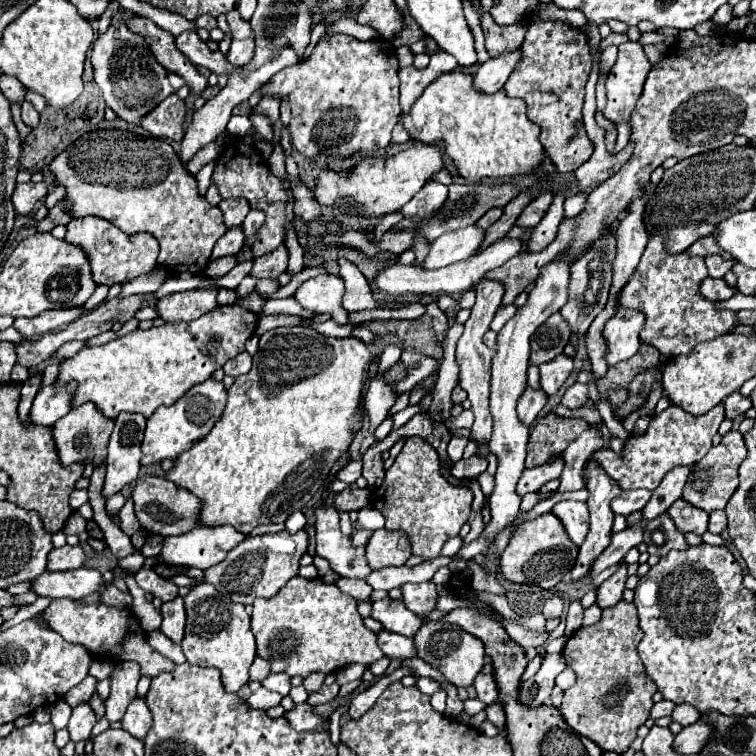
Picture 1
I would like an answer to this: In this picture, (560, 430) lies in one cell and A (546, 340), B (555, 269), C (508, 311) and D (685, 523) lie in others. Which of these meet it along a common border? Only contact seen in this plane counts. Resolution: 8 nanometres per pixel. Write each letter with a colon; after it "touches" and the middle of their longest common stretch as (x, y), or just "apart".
A: apart
B: touches (526, 449)
C: apart
D: apart

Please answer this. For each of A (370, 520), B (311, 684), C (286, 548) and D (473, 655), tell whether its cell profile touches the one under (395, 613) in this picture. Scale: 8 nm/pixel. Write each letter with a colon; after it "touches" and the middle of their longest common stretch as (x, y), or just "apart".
A: apart
B: apart
C: apart
D: touches (417, 630)

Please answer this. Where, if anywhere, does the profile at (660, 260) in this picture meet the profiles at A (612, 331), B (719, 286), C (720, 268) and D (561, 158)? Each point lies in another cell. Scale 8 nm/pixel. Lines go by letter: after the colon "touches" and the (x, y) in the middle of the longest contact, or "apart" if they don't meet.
A: touches (644, 319)
B: touches (699, 290)
C: touches (706, 266)
D: apart

